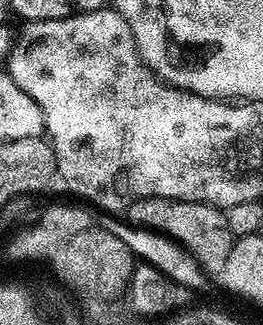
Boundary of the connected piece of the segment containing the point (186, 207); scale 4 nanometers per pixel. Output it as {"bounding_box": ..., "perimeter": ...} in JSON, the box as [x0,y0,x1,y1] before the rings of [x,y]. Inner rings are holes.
{"bounding_box":[126,196,234,277],"perimeter":[[[151,196],[129,204],[126,209],[126,220],[141,228],[160,232],[179,243],[209,277],[219,277],[226,266],[226,258],[230,258],[234,237],[230,226],[227,225],[225,213],[221,209],[211,208],[208,204]]]}

